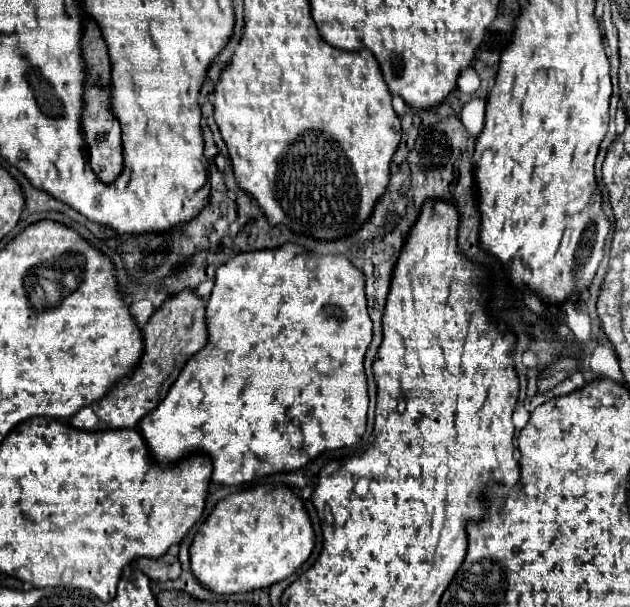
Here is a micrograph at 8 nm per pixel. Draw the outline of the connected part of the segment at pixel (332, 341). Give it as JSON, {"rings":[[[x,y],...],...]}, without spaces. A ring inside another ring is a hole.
{"rings":[[[286,244],[276,252],[242,252],[216,270],[216,284],[206,306],[206,322],[208,344],[186,362],[180,378],[172,384],[166,398],[146,416],[146,420],[138,424],[140,434],[150,450],[152,462],[158,466],[176,466],[176,462],[192,454],[206,454],[212,460],[212,482],[222,486],[238,486],[276,472],[294,472],[306,466],[310,460],[318,458],[322,452],[354,446],[362,438],[368,418],[368,380],[364,372],[364,354],[372,342],[372,320],[366,310],[364,274],[360,274],[358,268],[338,266],[330,276],[314,276],[310,270],[298,270],[294,244]]]}

